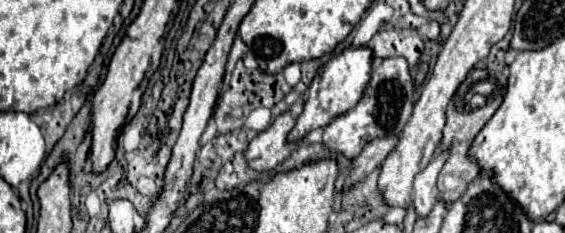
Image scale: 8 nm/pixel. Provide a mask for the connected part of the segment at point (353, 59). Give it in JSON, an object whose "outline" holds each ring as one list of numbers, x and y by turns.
{"outline":[[345,47,339,55,335,55,333,61,325,63,317,71,317,75,309,87,309,97,305,99,305,105,303,105,303,113,297,117,297,123,291,129,287,139,291,143,301,141,303,137,307,137,309,131,325,127,327,123,331,123,331,119,335,119,335,117,347,113,351,107,355,107,355,103,359,103,359,99,361,99,361,95,371,79,371,61,373,61,371,49]]}

